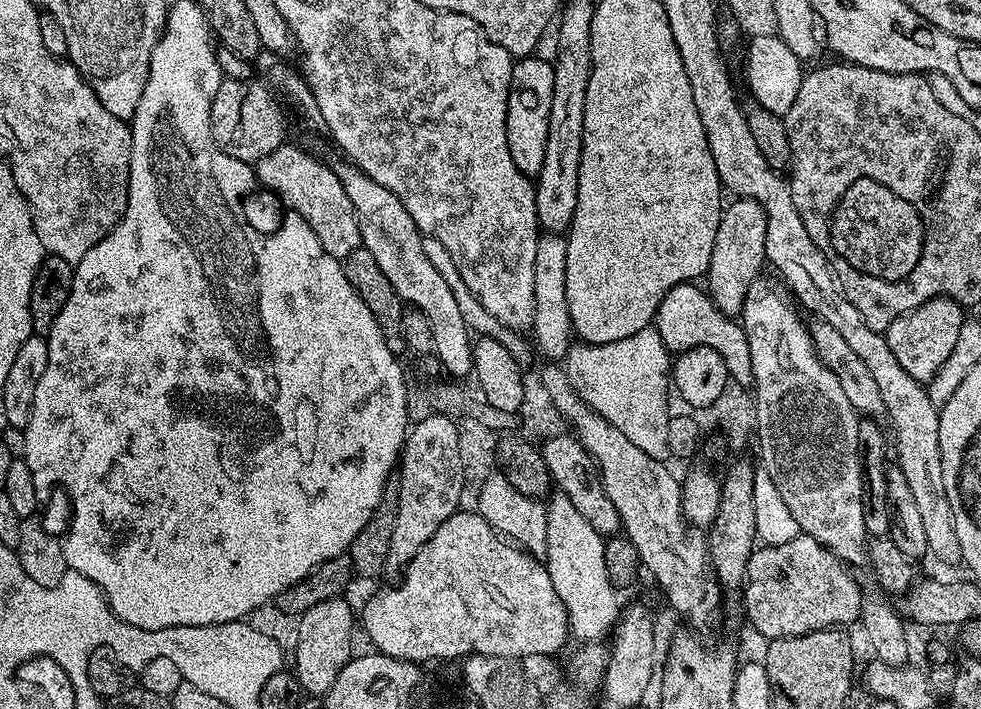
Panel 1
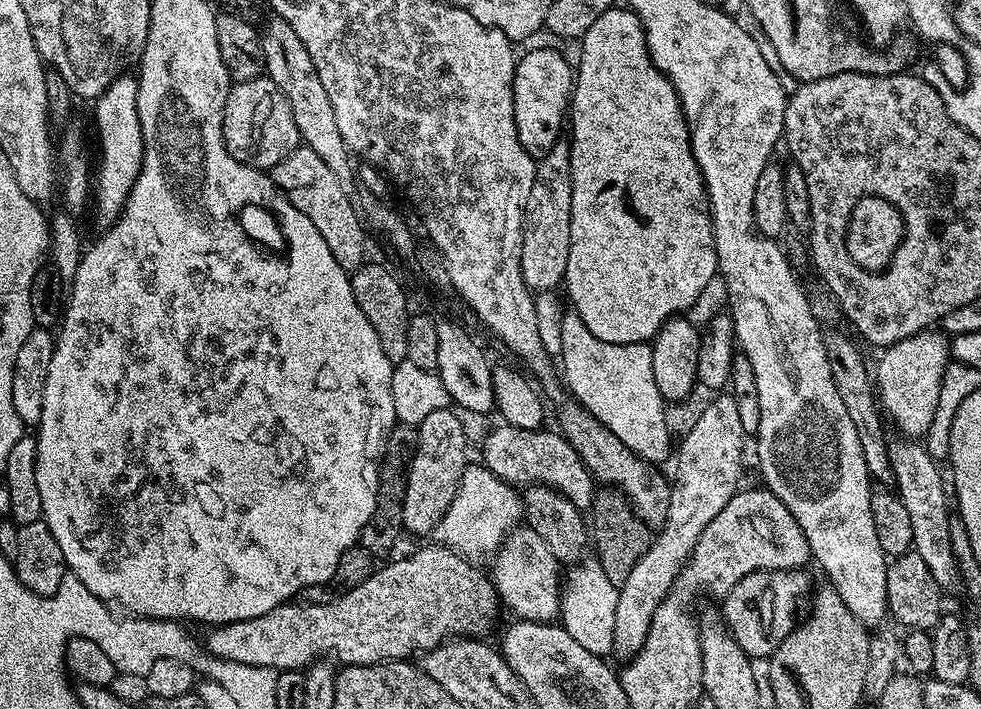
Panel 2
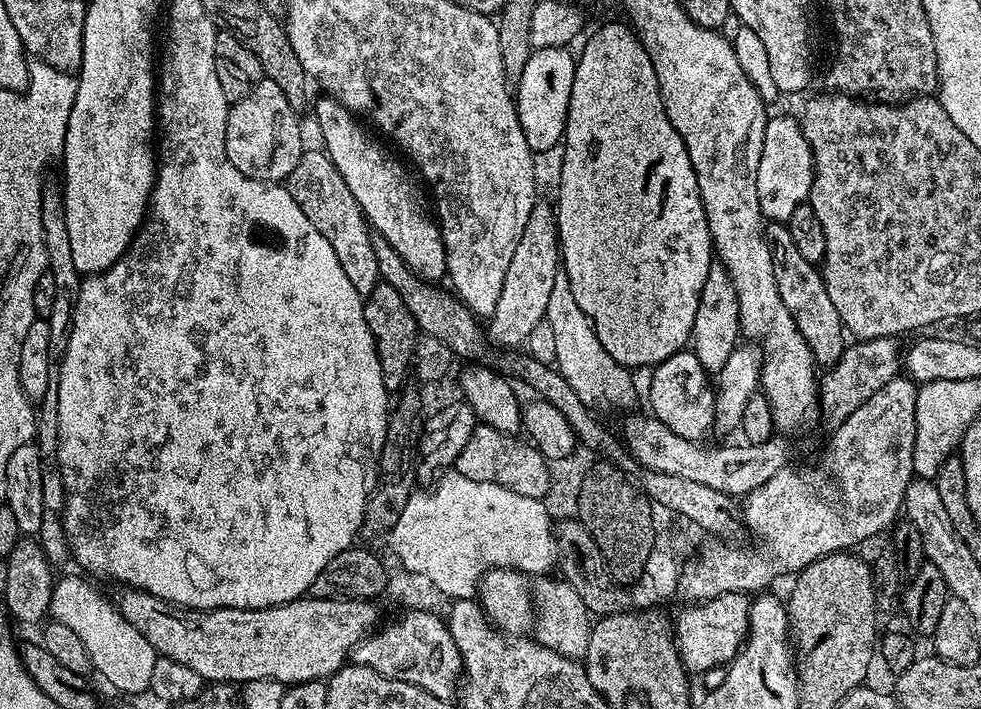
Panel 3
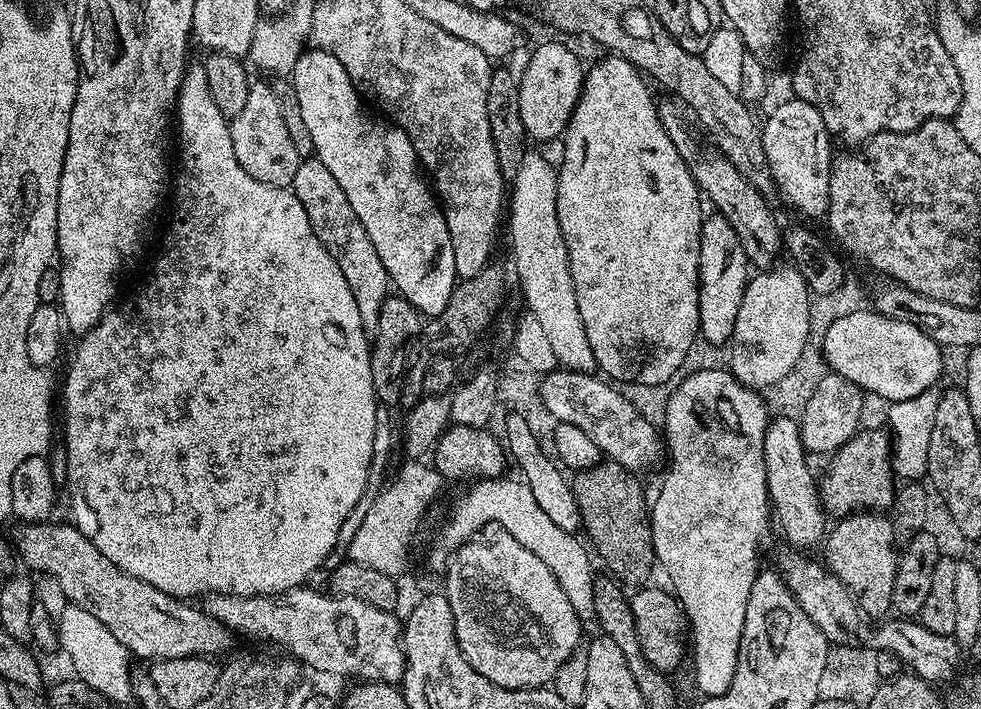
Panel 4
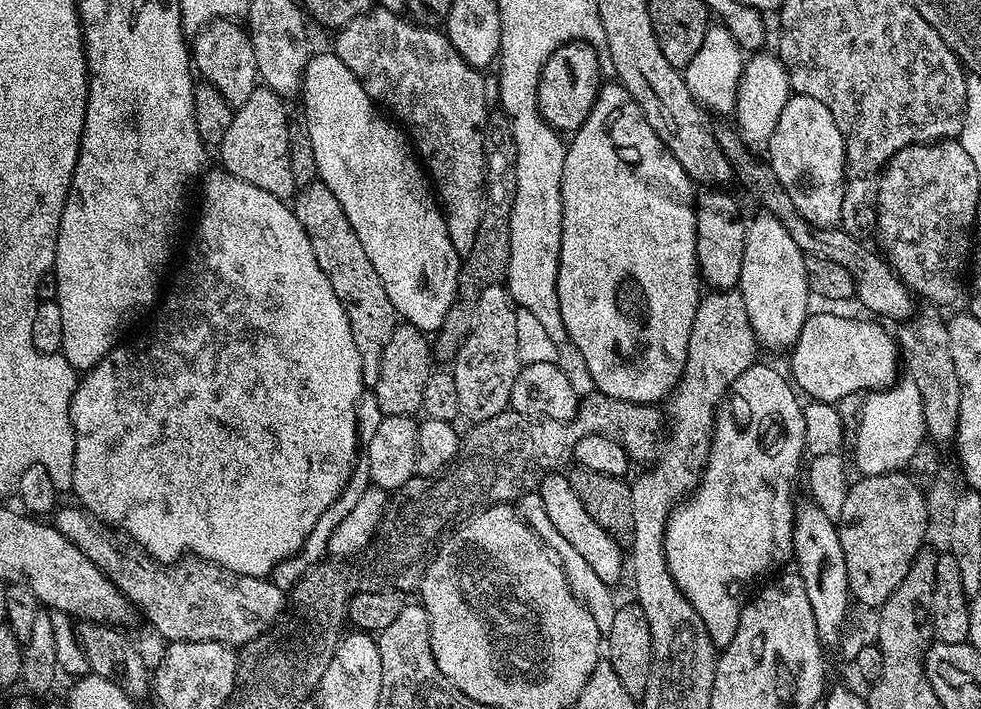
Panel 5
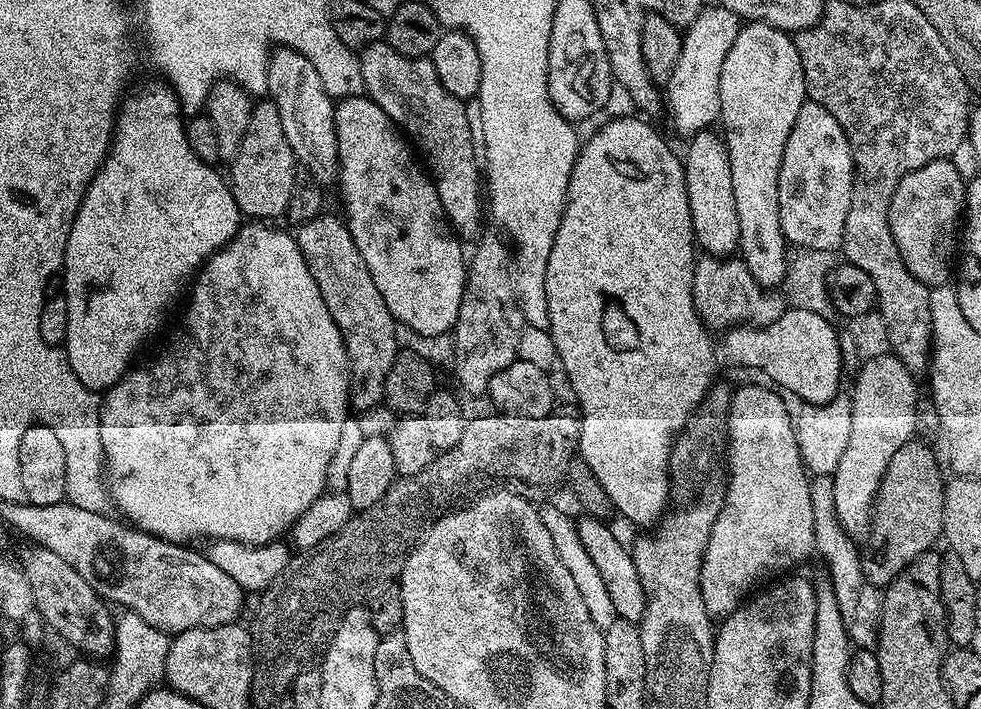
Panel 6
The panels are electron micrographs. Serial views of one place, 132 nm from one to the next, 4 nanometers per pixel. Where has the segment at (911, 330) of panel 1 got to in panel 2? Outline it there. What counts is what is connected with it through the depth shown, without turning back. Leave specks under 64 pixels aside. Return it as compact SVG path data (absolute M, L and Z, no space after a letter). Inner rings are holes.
M925 330L894 342L879 355L880 361L874 364L874 388L883 415L908 435L905 437L923 437L930 430L930 422L934 422L934 410L938 410L942 378L950 363L949 337L940 330Z

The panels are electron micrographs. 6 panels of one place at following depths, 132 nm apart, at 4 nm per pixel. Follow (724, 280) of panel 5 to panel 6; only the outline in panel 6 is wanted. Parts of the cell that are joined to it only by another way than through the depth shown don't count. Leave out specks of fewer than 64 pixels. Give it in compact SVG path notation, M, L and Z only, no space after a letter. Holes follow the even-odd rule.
M712 130L698 132L687 141L688 153L682 156L684 181L697 245L709 256L728 258L740 246L738 210L734 206L734 181L730 178L728 148L714 133Z

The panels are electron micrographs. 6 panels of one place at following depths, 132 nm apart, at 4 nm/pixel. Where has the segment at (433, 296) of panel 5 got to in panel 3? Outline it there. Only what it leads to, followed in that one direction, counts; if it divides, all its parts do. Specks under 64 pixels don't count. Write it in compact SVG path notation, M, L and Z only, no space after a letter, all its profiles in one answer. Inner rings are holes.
M323 99L316 104L316 124L320 127L321 138L324 139L323 151L334 162L338 174L342 174L346 186L350 186L350 194L354 194L358 206L364 211L365 221L370 225L371 231L386 238L386 242L394 246L402 262L421 280L443 281L448 270L446 250L440 225L430 211L421 181L395 151L387 152L379 144L381 141L352 111L343 108L336 100Z

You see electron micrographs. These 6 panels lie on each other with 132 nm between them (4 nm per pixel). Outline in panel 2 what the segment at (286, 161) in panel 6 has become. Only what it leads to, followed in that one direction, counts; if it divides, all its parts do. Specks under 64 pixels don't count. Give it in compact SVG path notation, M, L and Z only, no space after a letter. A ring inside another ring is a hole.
M267 75L259 76L257 80L242 80L229 87L224 107L224 145L240 165L270 170L301 144L290 102L286 102L282 90L278 90Z

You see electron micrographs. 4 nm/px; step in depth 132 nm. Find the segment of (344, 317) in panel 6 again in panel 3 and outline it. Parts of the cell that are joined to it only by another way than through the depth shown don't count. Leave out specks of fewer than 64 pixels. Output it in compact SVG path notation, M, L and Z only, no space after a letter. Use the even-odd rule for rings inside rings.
M323 150L305 151L300 157L298 166L288 175L286 181L288 193L302 206L302 214L310 218L312 225L330 242L338 263L346 273L346 279L354 285L360 296L368 296L374 286L381 283L378 274L378 260L374 258L372 246L373 233L364 218L364 211L358 206L354 194L350 194L350 186L346 186L342 174L334 166L334 162Z

